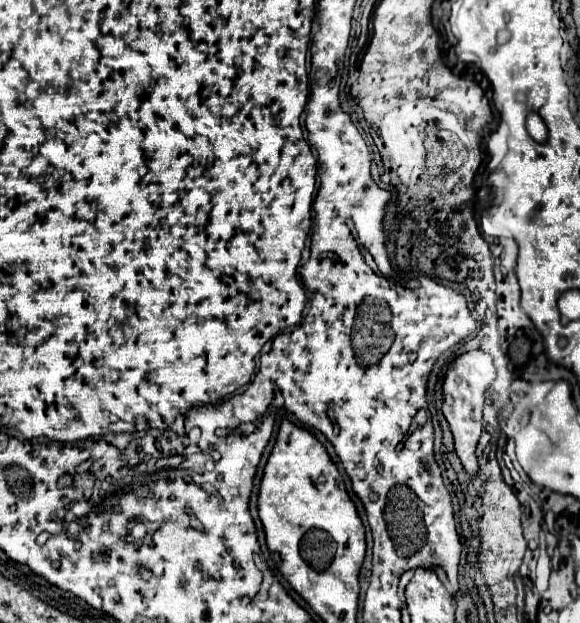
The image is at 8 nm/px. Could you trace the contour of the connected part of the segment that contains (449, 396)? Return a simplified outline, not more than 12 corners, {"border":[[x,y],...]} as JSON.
{"border":[[468,350],[442,384],[442,412],[468,474],[478,472],[492,356]]}

